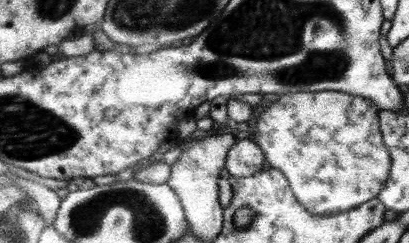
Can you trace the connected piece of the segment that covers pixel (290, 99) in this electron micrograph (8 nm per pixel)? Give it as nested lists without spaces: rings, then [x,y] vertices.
[[[338,91],[286,93],[279,96],[280,99],[274,101],[274,103],[270,103],[270,105],[258,115],[258,119],[256,119],[256,127],[254,127],[252,135],[254,135],[254,143],[260,147],[260,150],[263,152],[264,158],[268,161],[270,167],[278,169],[278,171],[284,173],[284,177],[288,179],[288,185],[290,185],[290,189],[292,189],[292,193],[294,193],[294,197],[296,197],[298,203],[300,203],[308,213],[312,213],[314,216],[329,216],[348,211],[361,203],[366,203],[366,201],[378,197],[378,194],[382,191],[382,188],[386,183],[386,179],[388,179],[391,158],[388,154],[388,149],[384,146],[382,132],[380,132],[380,110],[377,105],[371,103],[364,97]]]

